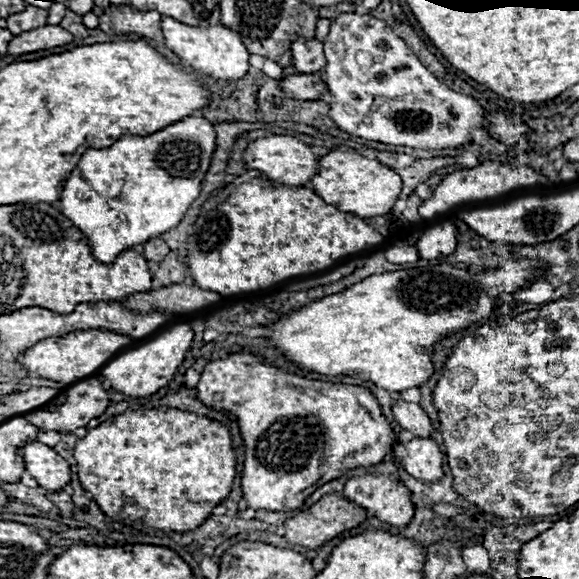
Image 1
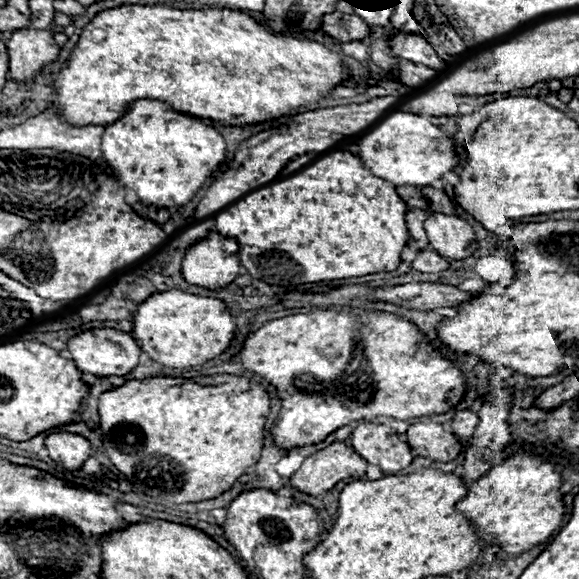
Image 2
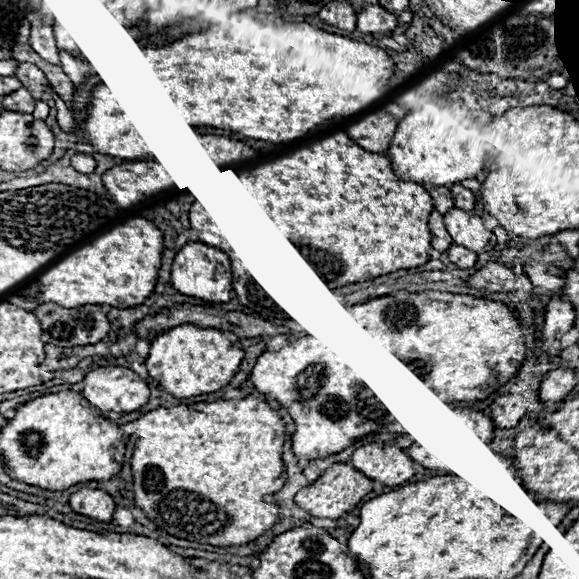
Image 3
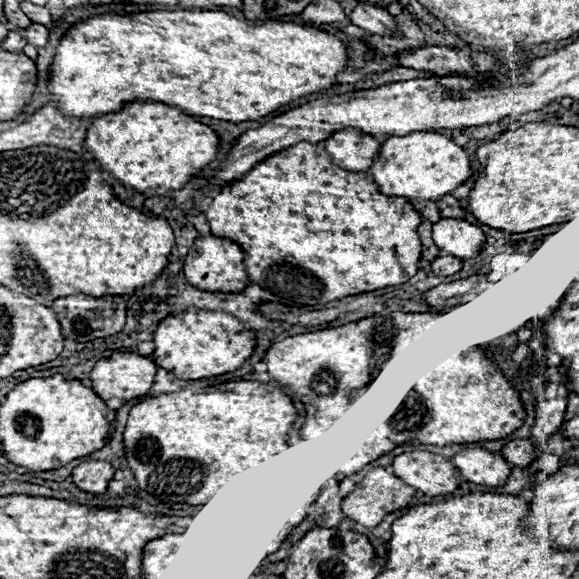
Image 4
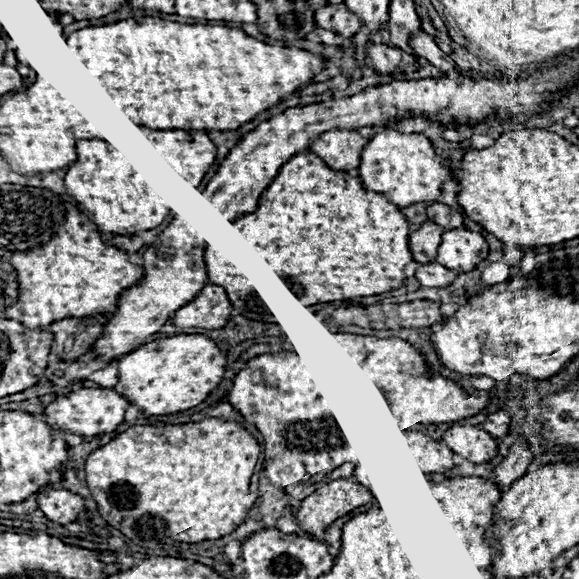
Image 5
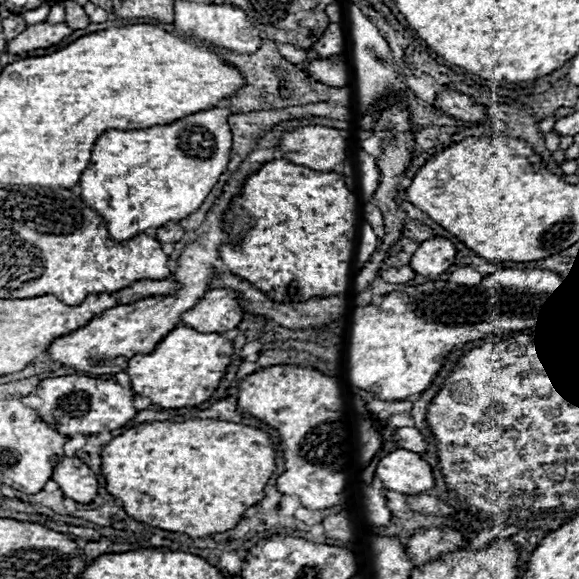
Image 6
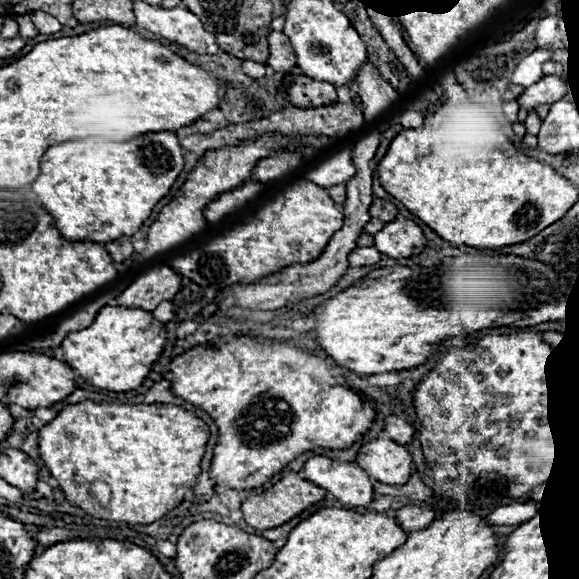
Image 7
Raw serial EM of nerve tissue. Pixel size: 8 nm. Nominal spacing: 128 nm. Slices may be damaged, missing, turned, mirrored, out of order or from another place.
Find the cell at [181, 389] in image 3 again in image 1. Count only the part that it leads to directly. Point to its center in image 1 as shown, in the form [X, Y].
[146, 355]

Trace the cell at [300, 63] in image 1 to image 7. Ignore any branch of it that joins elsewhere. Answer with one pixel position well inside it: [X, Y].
[283, 58]

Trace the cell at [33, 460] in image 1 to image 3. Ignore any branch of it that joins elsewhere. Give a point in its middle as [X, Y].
[96, 504]

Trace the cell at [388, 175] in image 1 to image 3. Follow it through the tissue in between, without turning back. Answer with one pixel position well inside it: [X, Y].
[434, 149]

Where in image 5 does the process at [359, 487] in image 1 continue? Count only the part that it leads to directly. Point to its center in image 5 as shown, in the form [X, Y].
[428, 456]

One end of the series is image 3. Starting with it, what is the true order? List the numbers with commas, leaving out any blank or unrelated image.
3, 4, 2, 5, 7, 6, 1

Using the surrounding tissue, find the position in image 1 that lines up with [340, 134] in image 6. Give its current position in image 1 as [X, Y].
[325, 151]

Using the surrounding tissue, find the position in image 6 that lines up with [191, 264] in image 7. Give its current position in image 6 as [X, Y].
[272, 287]

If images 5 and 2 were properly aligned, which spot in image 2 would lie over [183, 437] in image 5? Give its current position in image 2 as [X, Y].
[186, 393]

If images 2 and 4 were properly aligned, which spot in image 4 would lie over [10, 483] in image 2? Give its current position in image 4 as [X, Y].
[35, 518]

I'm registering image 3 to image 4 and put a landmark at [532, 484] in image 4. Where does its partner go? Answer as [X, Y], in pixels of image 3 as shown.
[509, 448]

